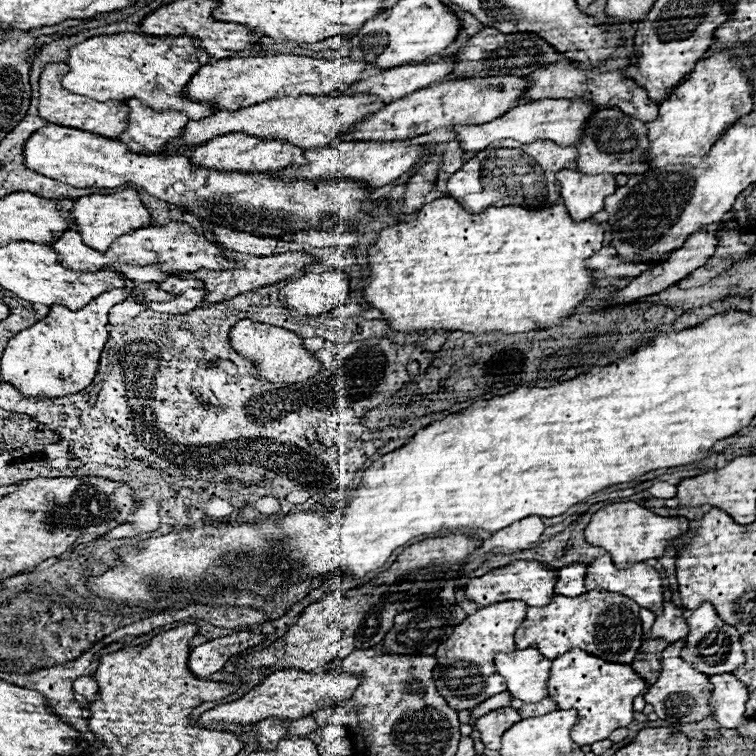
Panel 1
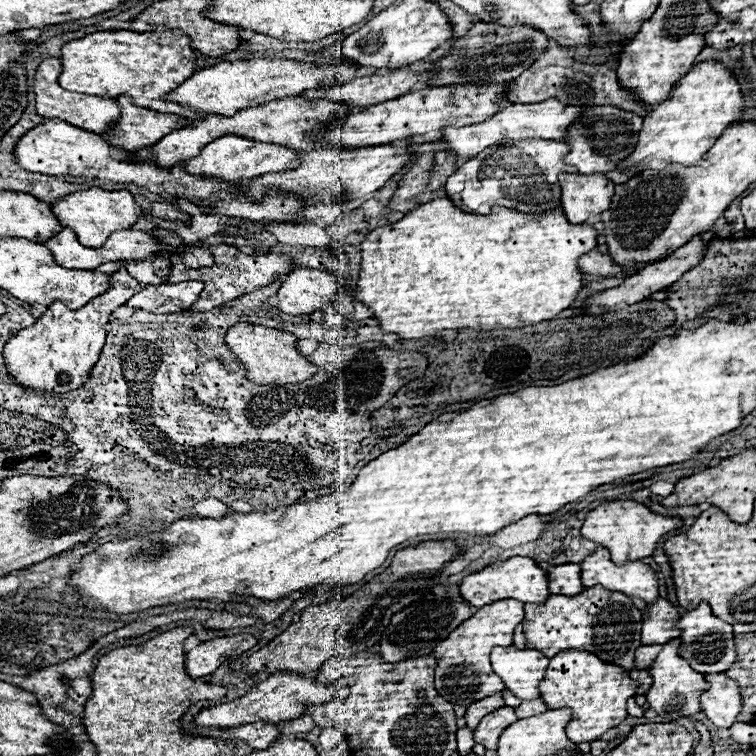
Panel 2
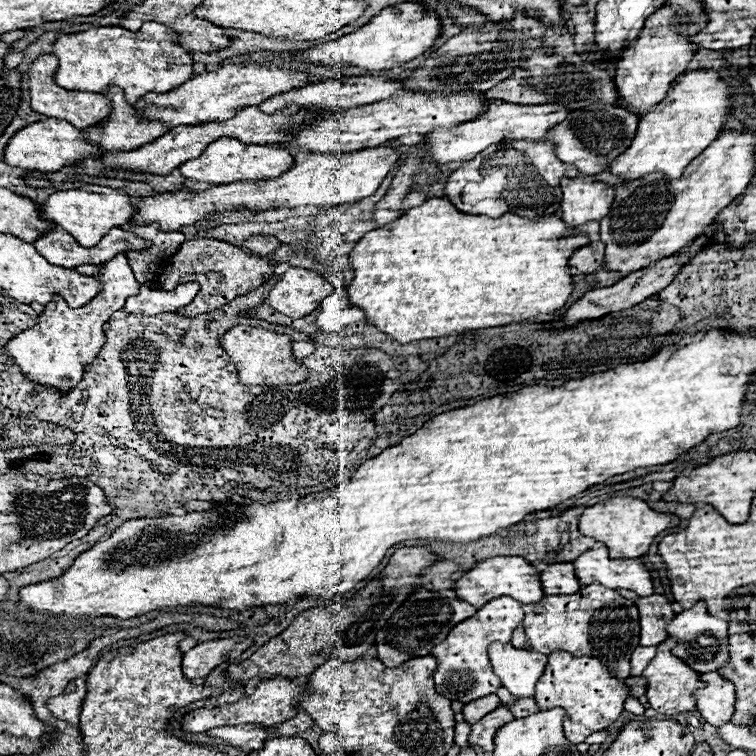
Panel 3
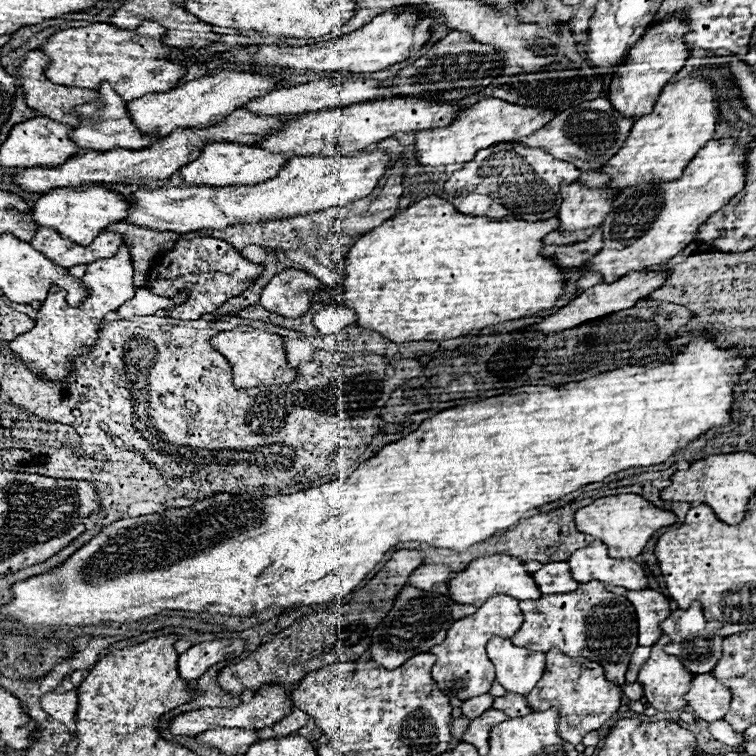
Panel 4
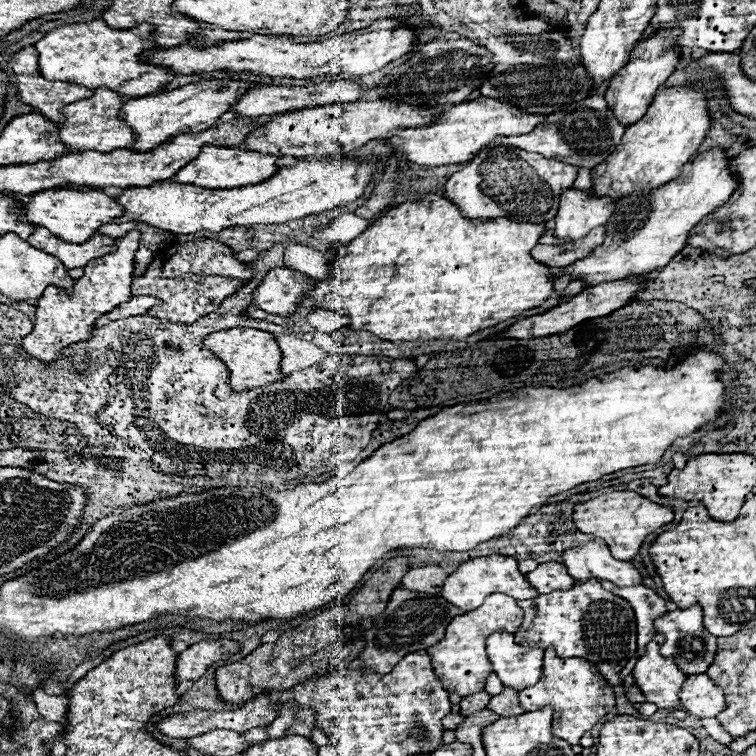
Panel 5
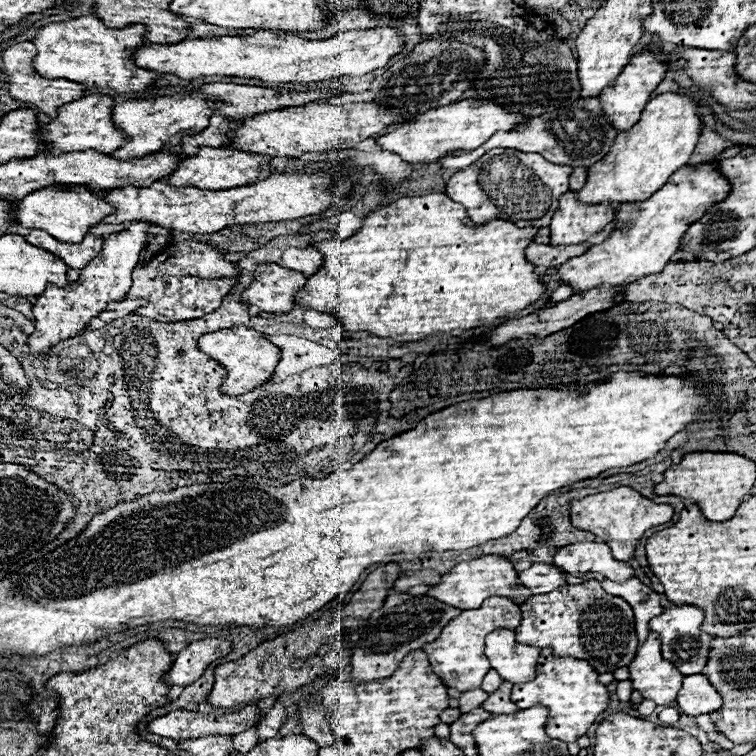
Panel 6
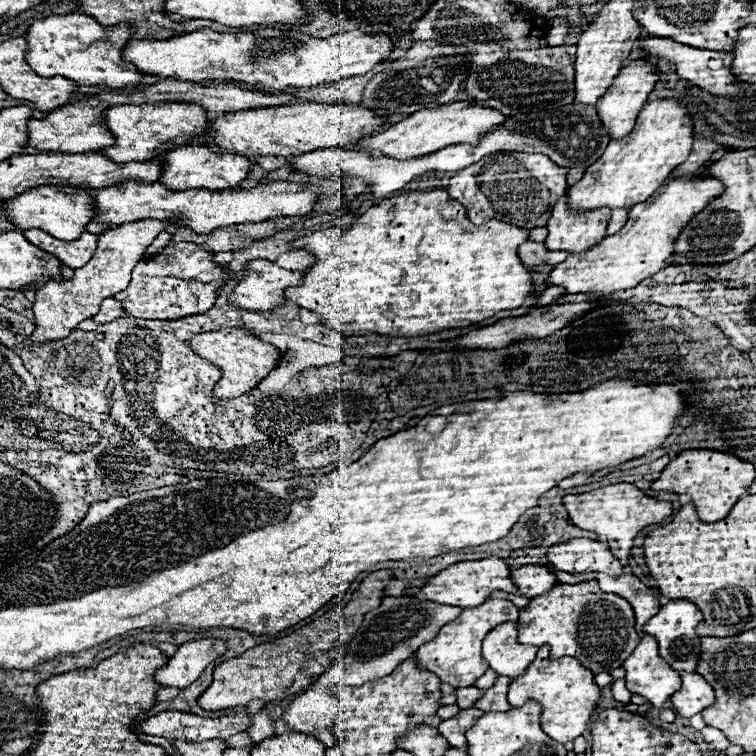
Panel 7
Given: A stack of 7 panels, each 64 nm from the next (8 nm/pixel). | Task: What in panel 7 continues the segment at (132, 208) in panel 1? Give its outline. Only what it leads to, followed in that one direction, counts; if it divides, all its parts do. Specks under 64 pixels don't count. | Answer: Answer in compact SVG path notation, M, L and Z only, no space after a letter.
M69 186L28 188L18 196L2 200L2 212L6 220L10 220L20 230L40 228L58 240L76 240L84 232L84 226L94 218L94 206L86 190L76 190L74 194L72 190Z

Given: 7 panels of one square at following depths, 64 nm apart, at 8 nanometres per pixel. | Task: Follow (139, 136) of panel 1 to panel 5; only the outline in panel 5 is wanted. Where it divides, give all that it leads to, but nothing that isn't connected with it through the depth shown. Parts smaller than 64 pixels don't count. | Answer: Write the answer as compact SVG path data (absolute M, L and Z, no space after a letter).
M98 88L88 100L66 104L62 108L62 116L66 120L58 124L58 138L70 152L84 152L84 150L110 152L116 148L130 148L134 144L134 132L130 132L130 126L118 120L120 106L122 106L120 96L108 88Z

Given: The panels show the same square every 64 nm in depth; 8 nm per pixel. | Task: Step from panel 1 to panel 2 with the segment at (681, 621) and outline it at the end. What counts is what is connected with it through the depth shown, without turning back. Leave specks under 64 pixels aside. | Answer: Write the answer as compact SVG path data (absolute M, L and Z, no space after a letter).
M656 598L644 610L642 624L642 644L666 644L666 640L678 638L674 624L678 622L676 608L666 598Z

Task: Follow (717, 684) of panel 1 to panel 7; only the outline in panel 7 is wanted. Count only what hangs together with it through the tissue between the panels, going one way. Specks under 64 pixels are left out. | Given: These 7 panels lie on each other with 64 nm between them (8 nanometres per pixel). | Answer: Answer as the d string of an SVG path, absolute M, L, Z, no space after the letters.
M680 672L682 676L682 688L670 696L672 708L678 716L694 716L700 714L704 708L714 704L714 690L702 676L696 672Z

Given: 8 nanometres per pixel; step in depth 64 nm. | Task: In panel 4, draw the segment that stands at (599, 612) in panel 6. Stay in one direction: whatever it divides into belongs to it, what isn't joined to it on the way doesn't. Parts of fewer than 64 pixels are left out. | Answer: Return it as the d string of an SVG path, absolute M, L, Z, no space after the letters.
M592 580L568 594L546 594L538 600L522 600L520 608L524 612L524 624L512 636L516 646L540 652L558 648L570 658L588 658L602 664L606 678L616 686L626 682L624 674L638 646L638 624L634 606L624 596L616 596L608 592L602 582Z

